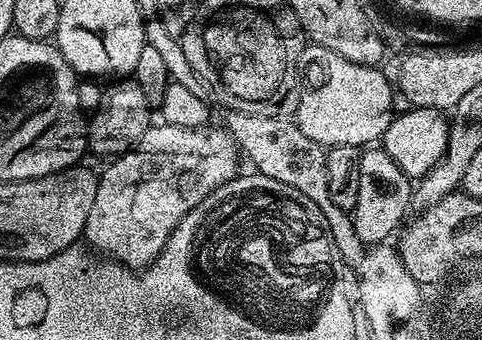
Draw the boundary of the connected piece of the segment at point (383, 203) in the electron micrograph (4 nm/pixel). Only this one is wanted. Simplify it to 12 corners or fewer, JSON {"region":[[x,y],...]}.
{"region":[[366,149],[351,212],[368,246],[411,210],[411,179],[385,149]]}

